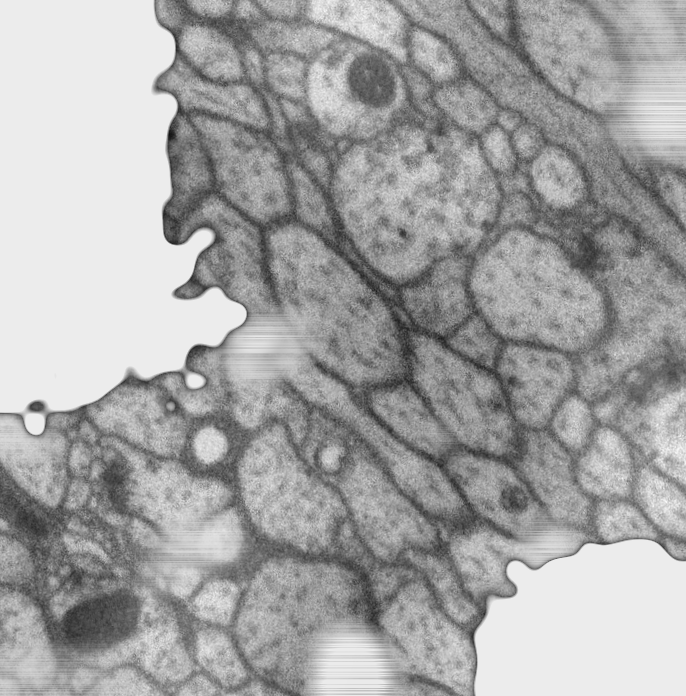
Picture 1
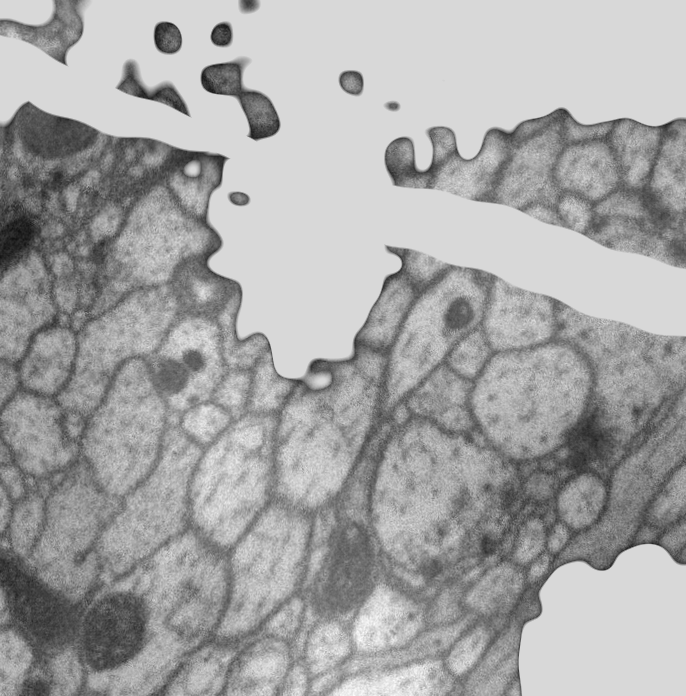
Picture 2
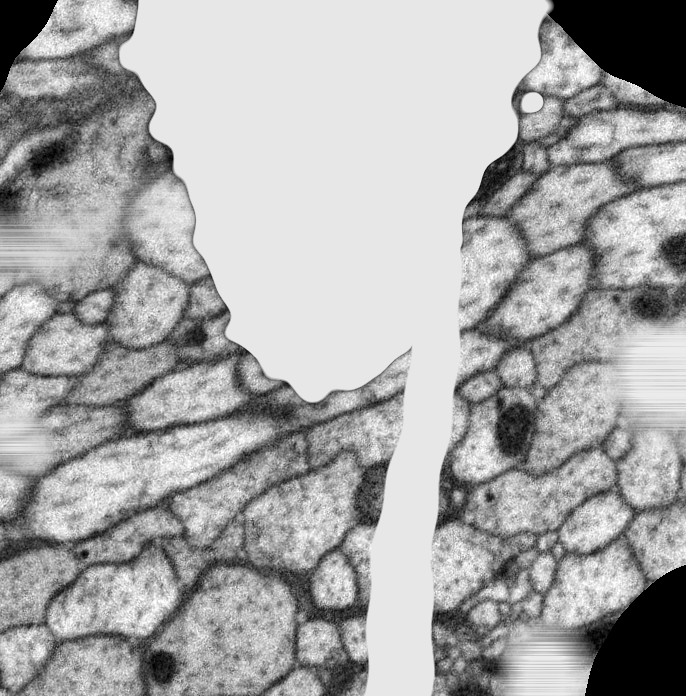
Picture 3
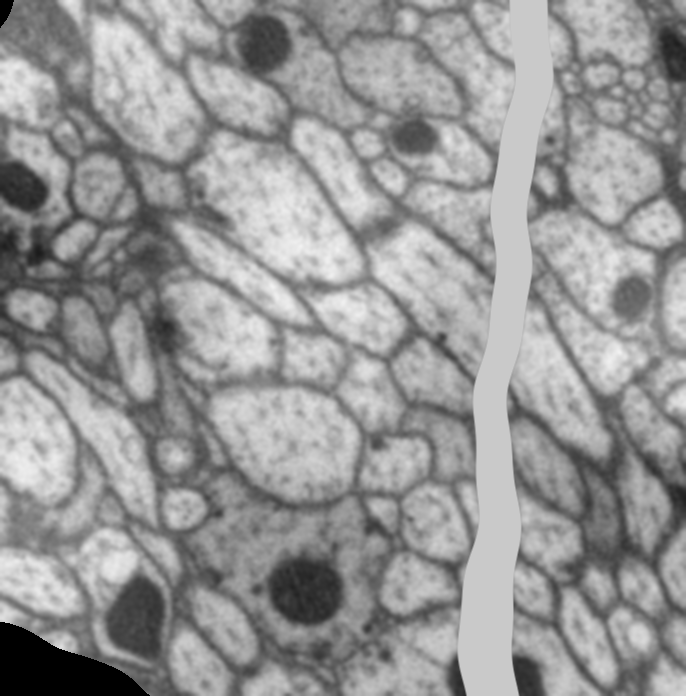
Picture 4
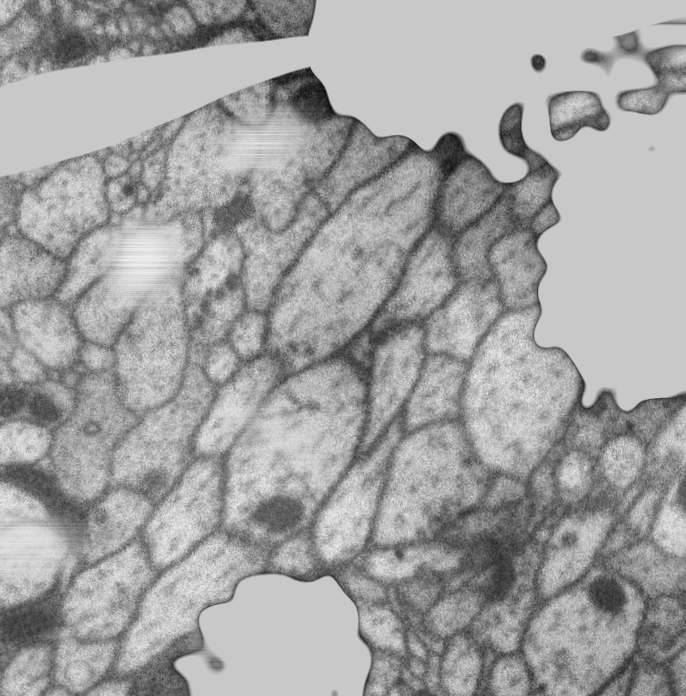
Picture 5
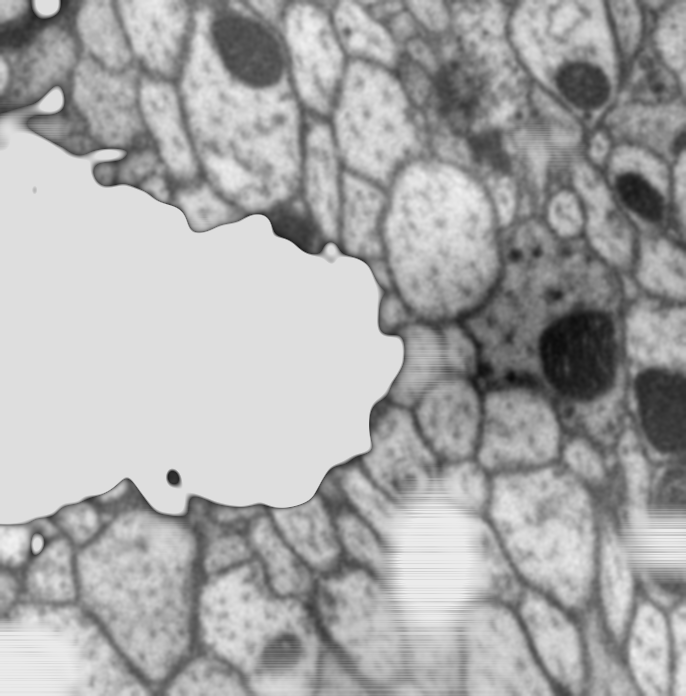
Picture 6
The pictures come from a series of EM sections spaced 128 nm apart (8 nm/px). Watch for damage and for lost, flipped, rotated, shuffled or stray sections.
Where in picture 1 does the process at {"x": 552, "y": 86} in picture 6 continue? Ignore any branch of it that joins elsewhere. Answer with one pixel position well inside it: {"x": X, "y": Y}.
{"x": 573, "y": 51}

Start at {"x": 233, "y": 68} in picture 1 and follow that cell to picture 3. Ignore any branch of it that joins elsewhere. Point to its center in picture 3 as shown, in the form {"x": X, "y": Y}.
{"x": 597, "y": 137}

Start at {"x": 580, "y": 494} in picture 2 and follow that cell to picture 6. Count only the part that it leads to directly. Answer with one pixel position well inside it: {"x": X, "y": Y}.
{"x": 563, "y": 213}

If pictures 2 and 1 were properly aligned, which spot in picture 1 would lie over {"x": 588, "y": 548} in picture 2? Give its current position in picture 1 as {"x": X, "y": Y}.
{"x": 546, "y": 120}

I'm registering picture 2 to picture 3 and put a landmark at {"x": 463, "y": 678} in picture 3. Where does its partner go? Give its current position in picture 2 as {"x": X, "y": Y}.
{"x": 82, "y": 145}

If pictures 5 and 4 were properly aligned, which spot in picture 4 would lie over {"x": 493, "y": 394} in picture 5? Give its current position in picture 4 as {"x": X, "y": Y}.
{"x": 284, "y": 391}

